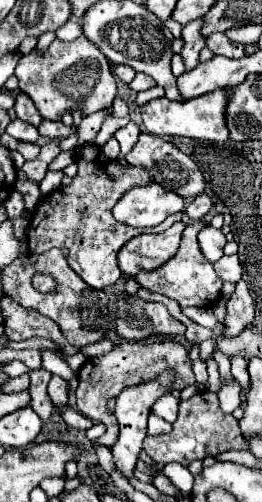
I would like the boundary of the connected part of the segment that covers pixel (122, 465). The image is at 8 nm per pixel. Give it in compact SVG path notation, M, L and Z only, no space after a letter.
M165 372L153 382L147 382L147 384L141 384L141 386L133 386L133 388L125 388L119 394L117 402L115 402L115 416L119 420L121 434L119 434L117 442L115 442L115 446L111 448L111 452L113 452L113 460L115 460L117 470L123 472L125 476L133 476L133 470L135 470L135 464L137 464L137 456L141 452L141 442L147 436L147 416L149 416L151 406L155 404L155 400L165 396L167 386L171 384L171 380L173 380L173 374Z

